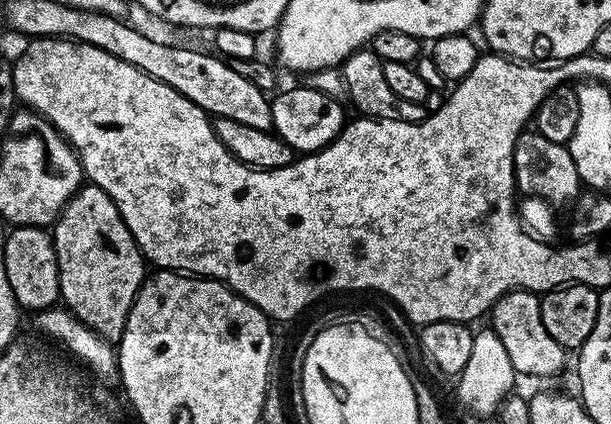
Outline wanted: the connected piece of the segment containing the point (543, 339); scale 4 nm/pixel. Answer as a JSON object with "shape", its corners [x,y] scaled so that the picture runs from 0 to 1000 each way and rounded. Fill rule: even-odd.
{"shape":[[[846,684],[831,689],[810,717],[802,738],[802,771],[815,788],[828,837],[835,844],[835,863],[853,889],[858,887],[910,887],[923,868],[926,825],[900,788],[894,788],[894,767],[887,759],[884,698],[874,689]]]}

